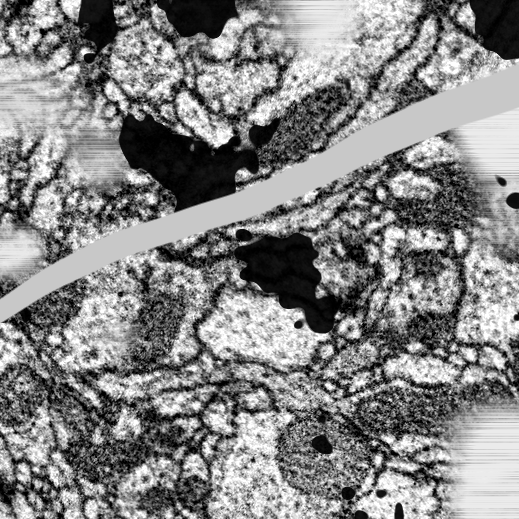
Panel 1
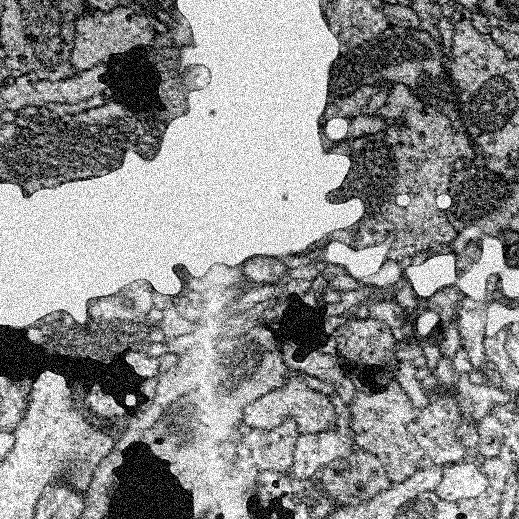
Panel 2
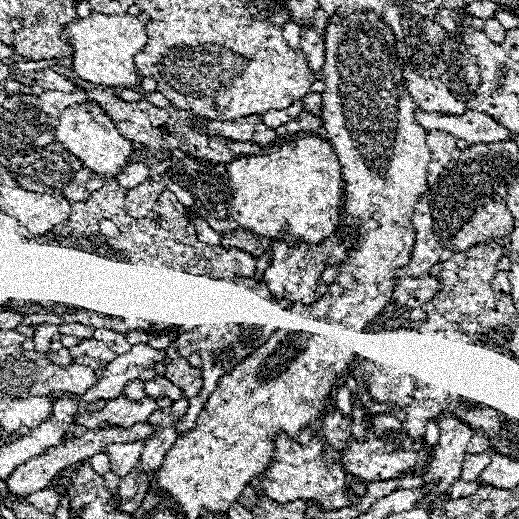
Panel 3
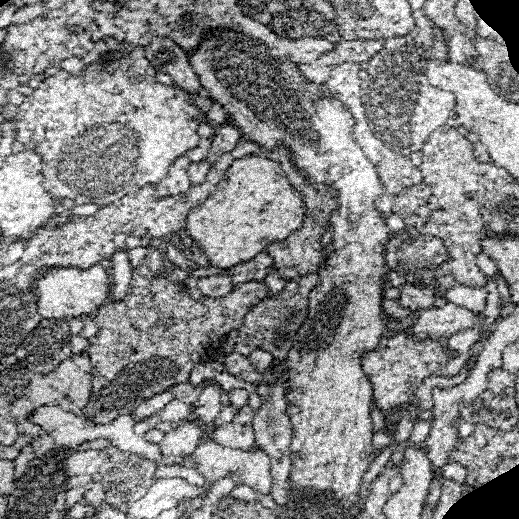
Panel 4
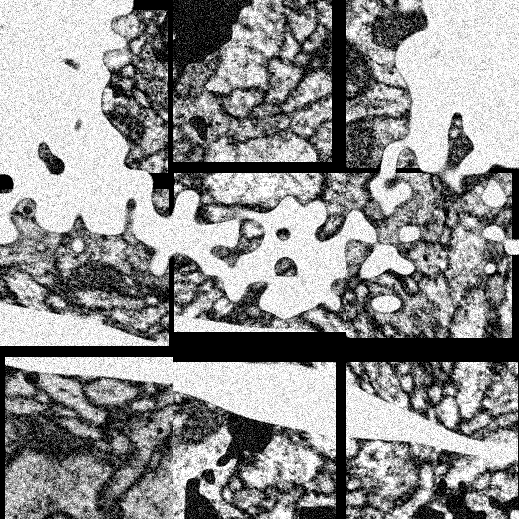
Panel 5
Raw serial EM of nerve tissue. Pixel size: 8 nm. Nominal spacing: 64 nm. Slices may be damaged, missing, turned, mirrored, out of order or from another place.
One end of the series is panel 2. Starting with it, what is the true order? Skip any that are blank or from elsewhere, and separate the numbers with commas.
2, 1, 5, 4, 3

